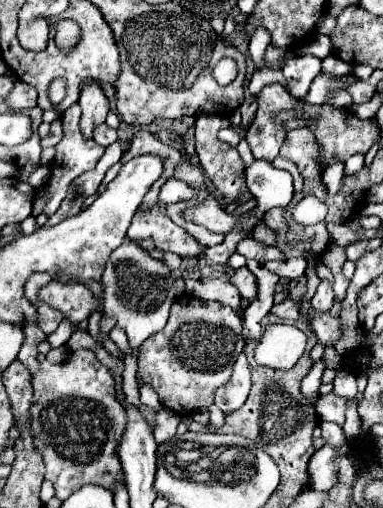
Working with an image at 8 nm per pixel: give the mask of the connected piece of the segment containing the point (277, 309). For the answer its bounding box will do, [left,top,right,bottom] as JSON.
[272,297,300,321]

